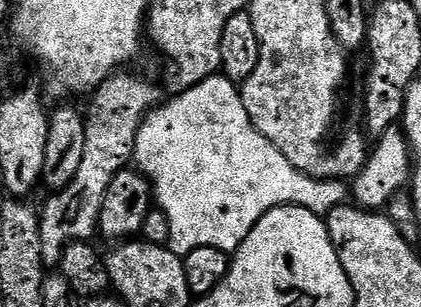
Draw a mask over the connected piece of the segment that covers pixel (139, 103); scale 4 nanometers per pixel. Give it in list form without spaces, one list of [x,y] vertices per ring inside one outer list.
[[[118,71],[92,94],[85,118],[85,146],[83,159],[75,179],[65,189],[56,190],[45,206],[40,206],[41,254],[46,266],[61,264],[61,253],[77,241],[92,242],[98,236],[97,220],[103,207],[103,195],[111,187],[111,179],[132,162],[133,148],[142,121],[158,104],[157,89],[141,77],[132,77],[129,71]]]

